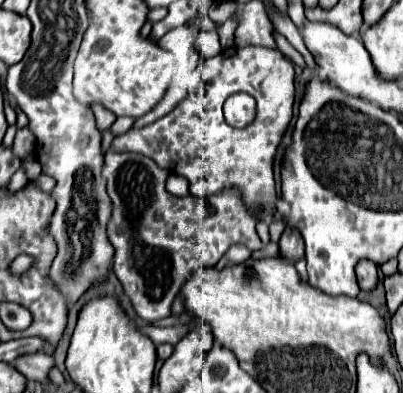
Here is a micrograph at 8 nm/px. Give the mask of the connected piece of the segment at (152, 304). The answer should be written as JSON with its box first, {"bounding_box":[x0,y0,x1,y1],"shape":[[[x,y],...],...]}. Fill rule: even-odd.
{"bounding_box":[102,151,264,321],"shape":[[[108,151],[106,157],[104,157],[104,167],[102,167],[102,177],[106,181],[106,191],[110,195],[110,201],[112,201],[112,219],[108,223],[108,239],[110,243],[114,245],[114,273],[116,277],[120,279],[122,287],[124,287],[124,293],[130,297],[132,301],[132,309],[138,317],[142,317],[144,321],[156,321],[156,319],[164,319],[170,315],[170,305],[174,301],[174,297],[178,295],[182,283],[190,277],[190,271],[194,271],[194,267],[212,267],[220,261],[220,257],[226,253],[226,249],[234,243],[244,243],[250,251],[260,251],[264,245],[256,233],[256,223],[254,223],[254,217],[248,213],[248,211],[242,211],[242,207],[238,207],[238,199],[234,199],[234,195],[222,195],[216,199],[194,199],[194,195],[186,195],[186,197],[176,197],[172,193],[166,191],[166,179],[168,179],[168,171],[166,169],[158,169],[158,165],[148,159],[146,155],[140,155],[140,153],[130,153],[130,151],[122,151],[122,153],[114,153],[114,151]]]}

